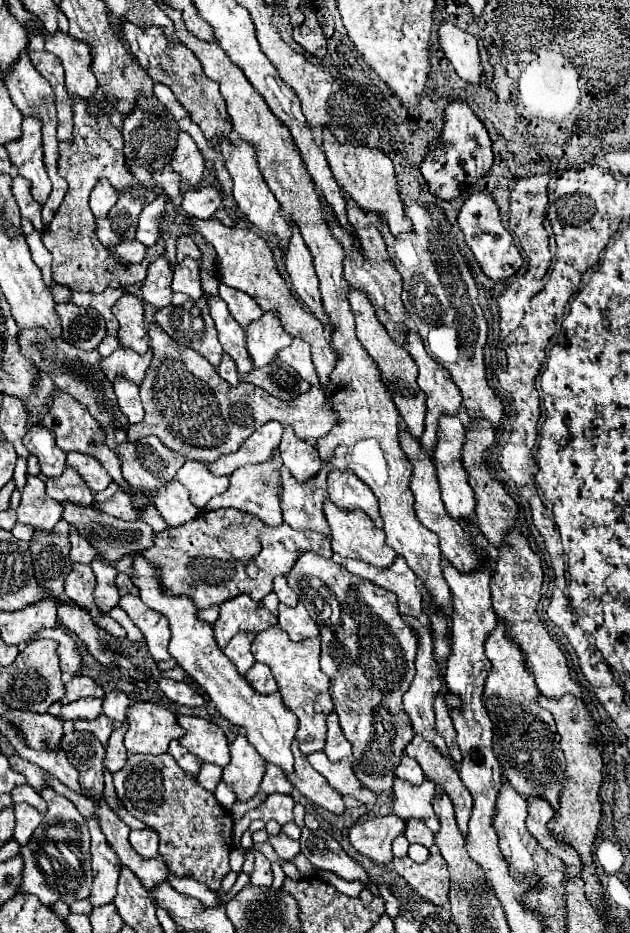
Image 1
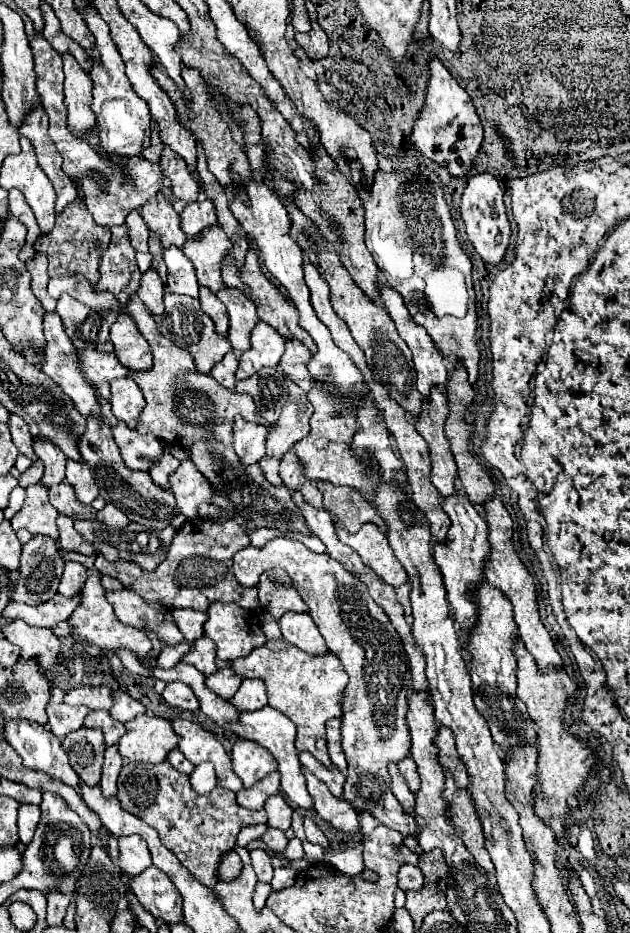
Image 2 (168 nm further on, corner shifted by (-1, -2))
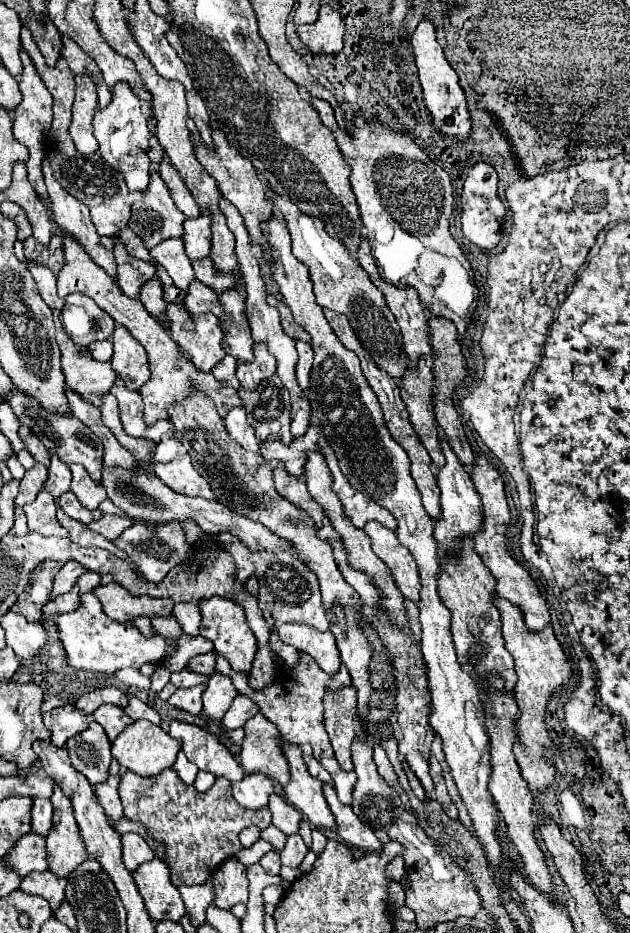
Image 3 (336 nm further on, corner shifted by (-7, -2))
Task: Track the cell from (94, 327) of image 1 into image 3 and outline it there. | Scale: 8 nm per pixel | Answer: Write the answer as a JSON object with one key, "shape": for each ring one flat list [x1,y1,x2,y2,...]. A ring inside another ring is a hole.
{"shape":[[73,293,65,299,61,323,67,335,83,347,93,341,109,339,115,331,115,321,101,307,97,307,95,301,79,293]]}

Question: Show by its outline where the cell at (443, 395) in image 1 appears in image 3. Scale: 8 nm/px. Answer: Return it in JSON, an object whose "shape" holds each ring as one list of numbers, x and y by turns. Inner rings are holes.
{"shape":[[365,239,361,241,361,247,359,247,357,257,359,257,361,267,369,273,369,279,383,291,383,295,385,295,385,299,387,299,387,305,389,305,391,313,395,315,395,319,397,319,397,323,399,323,399,327,401,327,403,341,405,341,405,351,407,351,407,355,409,355,409,359,411,359,411,363,413,363,413,367,417,367,417,359,421,359,421,357,425,357,425,359,435,359,435,351,433,351,431,339,429,339,429,321,427,321,427,315,425,315,425,311,423,311,423,305,421,305,421,301,419,301,417,291,411,291,411,287,405,287,405,289,403,289,403,287,395,287,395,285,387,283,387,281,379,275,379,267,377,267,373,255,371,255,371,245,369,245]]}

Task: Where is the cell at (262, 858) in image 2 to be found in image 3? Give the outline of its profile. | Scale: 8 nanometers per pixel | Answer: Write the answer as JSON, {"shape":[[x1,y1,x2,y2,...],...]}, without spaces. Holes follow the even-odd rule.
{"shape":[[271,851,267,855,261,857,261,867,269,873,269,875,279,875,279,869,281,869,281,859,279,859,279,853,277,851]]}

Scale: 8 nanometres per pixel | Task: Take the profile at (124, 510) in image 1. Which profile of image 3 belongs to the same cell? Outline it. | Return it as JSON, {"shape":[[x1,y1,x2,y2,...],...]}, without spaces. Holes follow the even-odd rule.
{"shape":[[103,515,99,521,93,521,89,527,97,533,101,533,107,539,115,539,123,533,123,529,131,527,135,521,129,517,121,517,121,515]]}

